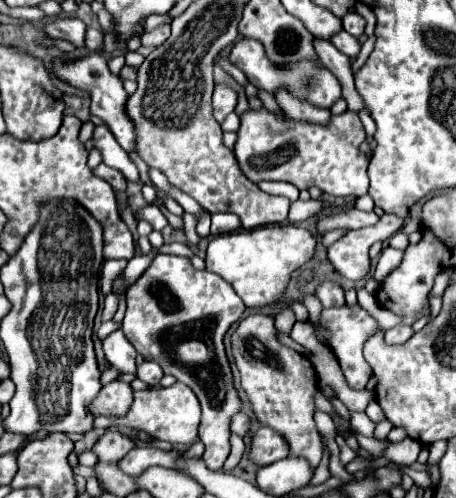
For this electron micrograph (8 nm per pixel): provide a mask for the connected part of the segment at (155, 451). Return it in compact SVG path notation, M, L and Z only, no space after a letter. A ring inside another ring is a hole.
M136 446L122 460L118 460L116 466L124 474L138 478L148 468L148 464L160 464L160 466L175 469L175 461L176 450L162 450L156 446Z

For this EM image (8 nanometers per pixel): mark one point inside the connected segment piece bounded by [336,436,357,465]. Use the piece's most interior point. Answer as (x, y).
(347, 455)

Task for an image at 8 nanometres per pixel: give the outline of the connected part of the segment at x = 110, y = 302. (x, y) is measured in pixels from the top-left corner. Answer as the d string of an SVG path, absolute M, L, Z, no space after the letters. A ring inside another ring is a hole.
M112 292L112 294L106 296L106 304L104 304L104 312L102 312L102 320L104 320L104 322L106 322L106 320L112 320L112 316L116 314L116 310L118 310L118 300L120 300L120 296L118 296L116 292Z

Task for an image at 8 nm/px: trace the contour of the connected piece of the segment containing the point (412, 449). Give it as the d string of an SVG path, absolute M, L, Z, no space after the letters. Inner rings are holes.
M404 438L402 442L390 443L386 450L382 452L382 456L390 462L396 464L414 464L418 454L420 454L421 443L412 440L412 438Z

